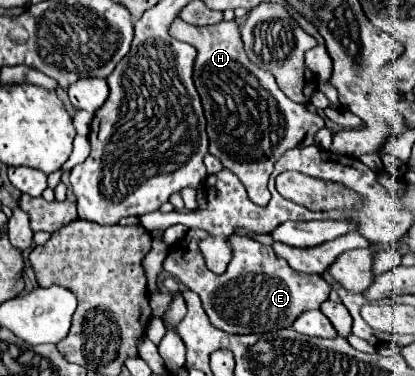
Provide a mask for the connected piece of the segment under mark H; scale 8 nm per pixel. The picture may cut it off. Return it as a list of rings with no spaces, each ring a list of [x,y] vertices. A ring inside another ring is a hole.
[[[176,18],[170,26],[170,36],[188,42],[198,50],[194,84],[208,120],[208,152],[240,178],[254,204],[266,206],[270,202],[268,178],[276,160],[288,148],[300,146],[306,136],[316,134],[324,126],[324,120],[318,114],[308,112],[304,104],[286,98],[272,74],[248,60],[236,20],[212,26],[192,26],[182,18]]]

